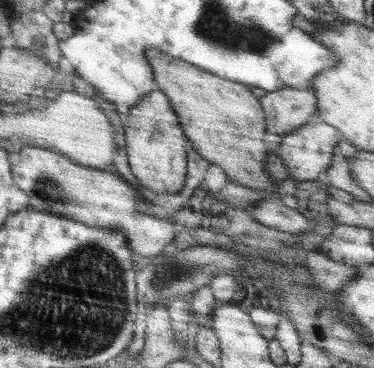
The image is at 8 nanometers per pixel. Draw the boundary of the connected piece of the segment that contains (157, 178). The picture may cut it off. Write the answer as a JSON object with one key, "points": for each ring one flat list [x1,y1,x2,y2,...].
{"points":[[158,89,151,91,124,113,124,123,128,165,140,185,152,186,156,195,178,193,187,175,189,141,169,99]]}

